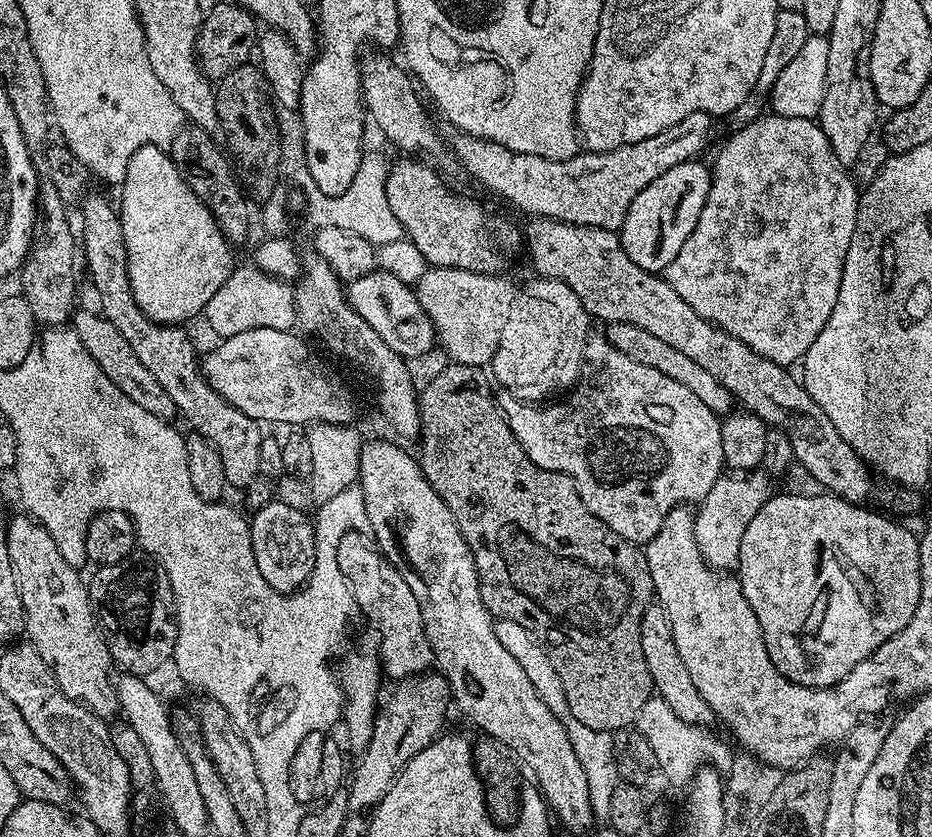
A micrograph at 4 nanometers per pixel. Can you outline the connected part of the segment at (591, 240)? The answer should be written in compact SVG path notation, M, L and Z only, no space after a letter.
M544 216L529 219L527 222L528 225L523 225L522 236L526 241L526 250L528 246L528 256L532 259L533 273L537 277L558 279L566 286L570 286L570 290L581 299L588 315L597 321L600 319L613 324L638 326L642 330L647 330L649 334L654 334L654 338L662 338L666 346L674 346L678 354L686 354L686 358L698 362L698 366L702 366L706 374L710 374L718 382L722 382L726 390L730 390L733 401L743 411L753 412L755 416L762 418L765 424L784 432L786 438L790 438L795 463L801 464L824 487L821 489L827 490L831 495L840 496L852 504L864 506L869 503L868 499L876 492L876 484L872 481L873 469L869 468L862 457L844 441L839 428L836 428L832 419L814 403L803 383L788 373L791 371L785 365L770 362L770 358L750 350L750 346L746 346L726 330L702 318L702 314L698 314L694 306L678 298L674 286L670 286L663 275L642 270L642 266L634 266L634 262L626 258L626 250L622 250L620 237L616 232L605 228L563 224L557 220L548 220Z

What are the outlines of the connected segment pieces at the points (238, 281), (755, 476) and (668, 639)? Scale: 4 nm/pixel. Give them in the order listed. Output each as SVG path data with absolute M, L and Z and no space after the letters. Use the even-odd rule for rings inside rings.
M233 267L230 278L222 286L218 286L218 294L210 298L210 302L204 307L203 319L208 319L208 324L217 332L217 337L242 334L242 330L254 330L255 328L273 328L274 330L289 331L296 324L296 298L293 289L285 281L271 276L263 267L240 268Z
M757 470L747 474L722 474L714 486L710 486L710 494L700 501L694 518L700 522L700 541L698 544L720 544L720 548L728 548L728 564L734 569L740 558L742 534L746 534L746 526L758 514L760 507L774 495L774 488L763 471Z
M658 602L648 605L648 609L642 614L642 658L646 658L646 670L650 670L652 687L655 695L664 700L674 714L678 714L680 720L697 726L708 726L713 723L714 717L710 706L698 694L698 686L690 678L690 670L686 670L682 657L678 655L678 646L674 646L674 634L670 630L670 622L666 618L666 610Z

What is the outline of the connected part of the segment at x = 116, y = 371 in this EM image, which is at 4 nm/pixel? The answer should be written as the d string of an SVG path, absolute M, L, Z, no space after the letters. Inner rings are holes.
M96 310L93 312L77 311L70 321L70 328L78 334L82 346L91 354L94 362L98 362L102 374L106 374L106 378L110 378L110 382L118 386L118 390L122 390L126 398L130 398L130 402L142 404L143 408L148 411L162 412L163 418L169 422L177 417L178 413L170 394L166 394L158 378L154 378L154 374L150 374L150 370L146 370L146 366L138 362L134 350L130 350L130 342L126 342L126 338L122 338L122 334L114 330L114 326L103 314Z

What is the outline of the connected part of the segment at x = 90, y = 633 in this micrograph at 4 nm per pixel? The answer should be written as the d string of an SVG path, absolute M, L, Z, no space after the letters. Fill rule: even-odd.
M20 514L20 517L9 519L6 530L10 566L16 576L16 589L24 607L23 631L28 632L27 639L38 650L38 654L52 669L58 686L64 689L67 696L75 698L79 704L85 704L95 716L117 715L120 703L116 695L116 685L112 668L114 661L110 650L104 646L104 636L96 627L96 615L92 613L88 599L87 587L80 584L81 573L62 558L58 546L54 546L54 538L50 538L50 530L42 526L32 516Z

